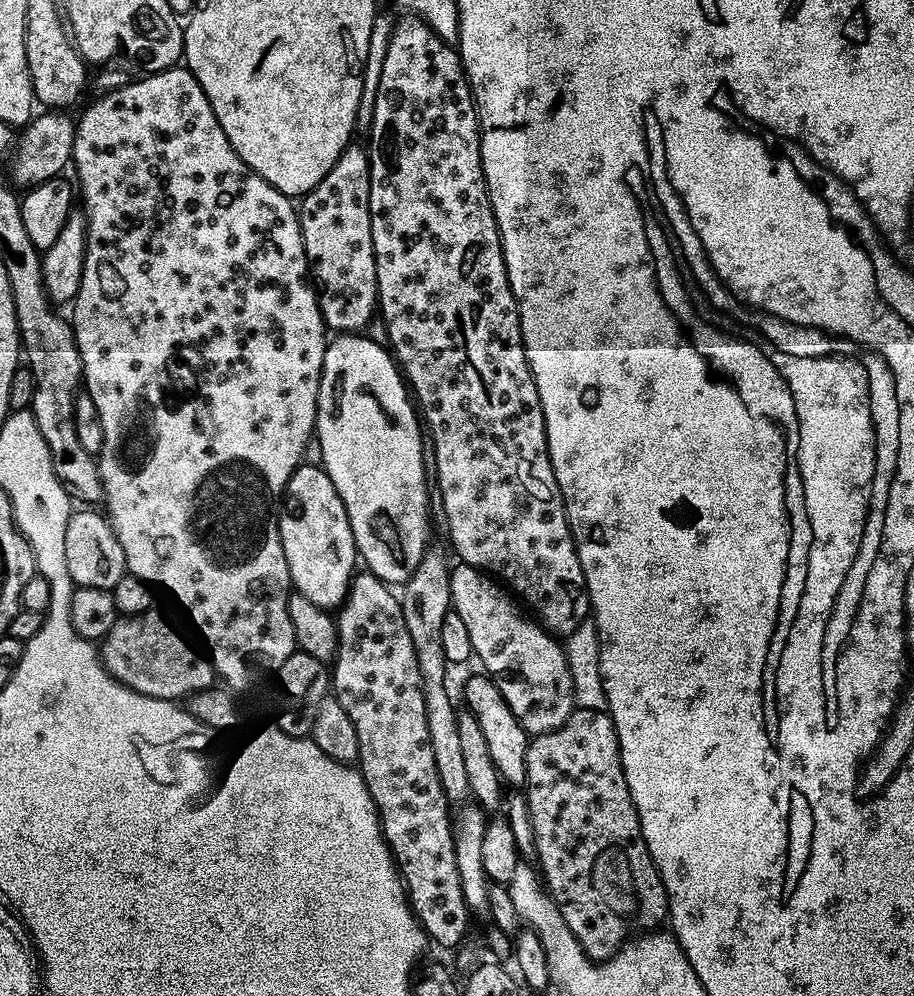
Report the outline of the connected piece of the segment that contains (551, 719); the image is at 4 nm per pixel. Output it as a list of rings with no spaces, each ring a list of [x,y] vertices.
[[[460,562],[457,565],[451,569],[449,578],[451,607],[466,625],[475,659],[484,663],[483,671],[491,676],[498,690],[502,690],[502,698],[506,698],[510,710],[514,710],[514,718],[518,718],[529,737],[558,730],[558,726],[562,726],[570,718],[576,703],[561,641],[545,631],[535,619],[527,620],[520,613],[521,605],[489,573],[473,568],[471,564]]]

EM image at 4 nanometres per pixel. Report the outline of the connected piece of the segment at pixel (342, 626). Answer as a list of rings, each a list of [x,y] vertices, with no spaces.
[[[360,570],[353,575],[348,595],[335,617],[337,652],[330,668],[330,692],[342,710],[350,714],[350,722],[354,722],[360,747],[358,770],[364,775],[370,798],[374,798],[374,806],[380,816],[380,828],[392,858],[396,861],[396,867],[400,870],[412,913],[420,921],[433,945],[452,948],[462,943],[468,932],[470,909],[462,894],[462,882],[458,874],[456,844],[452,840],[454,820],[448,817],[450,803],[439,781],[431,749],[423,678],[419,674],[418,658],[415,656],[410,631],[406,628],[406,618],[403,617],[401,597],[392,592],[395,591],[370,571]]]

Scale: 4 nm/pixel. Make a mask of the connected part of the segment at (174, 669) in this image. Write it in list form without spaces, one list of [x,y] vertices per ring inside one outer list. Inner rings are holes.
[[[156,610],[138,616],[121,615],[107,632],[98,648],[105,670],[118,683],[138,694],[159,700],[183,701],[195,692],[205,691],[217,683],[216,671],[207,655],[195,652],[188,640]]]

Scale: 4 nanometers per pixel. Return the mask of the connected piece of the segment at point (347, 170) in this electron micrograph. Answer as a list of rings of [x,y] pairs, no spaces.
[[[352,142],[336,159],[330,174],[298,204],[302,242],[316,300],[325,325],[336,334],[356,334],[367,329],[364,327],[378,312],[369,194],[368,154]]]

